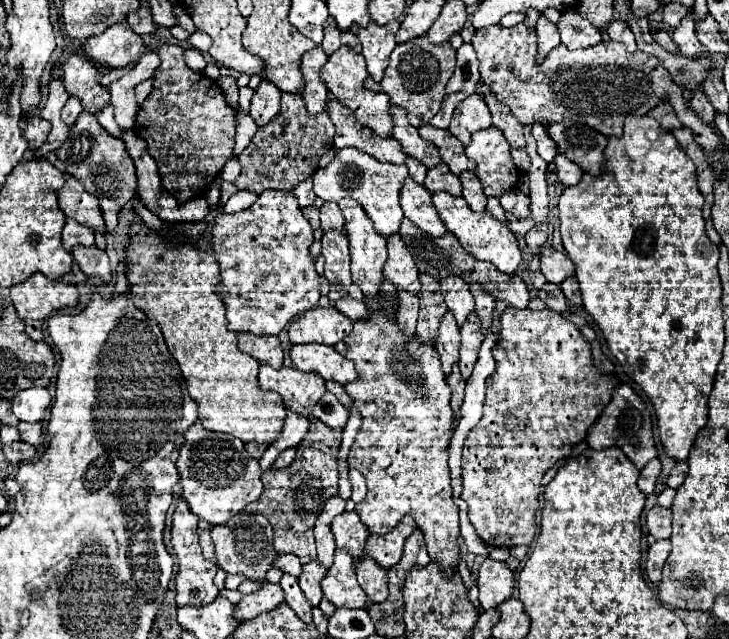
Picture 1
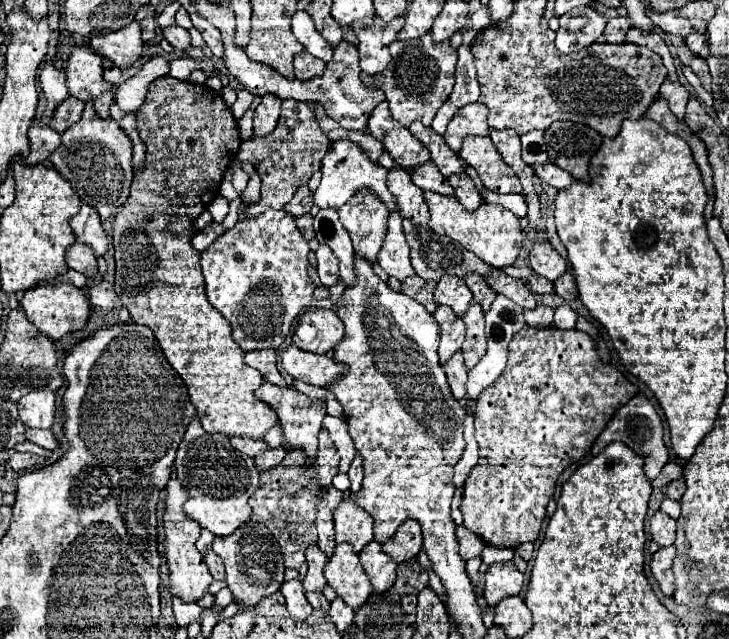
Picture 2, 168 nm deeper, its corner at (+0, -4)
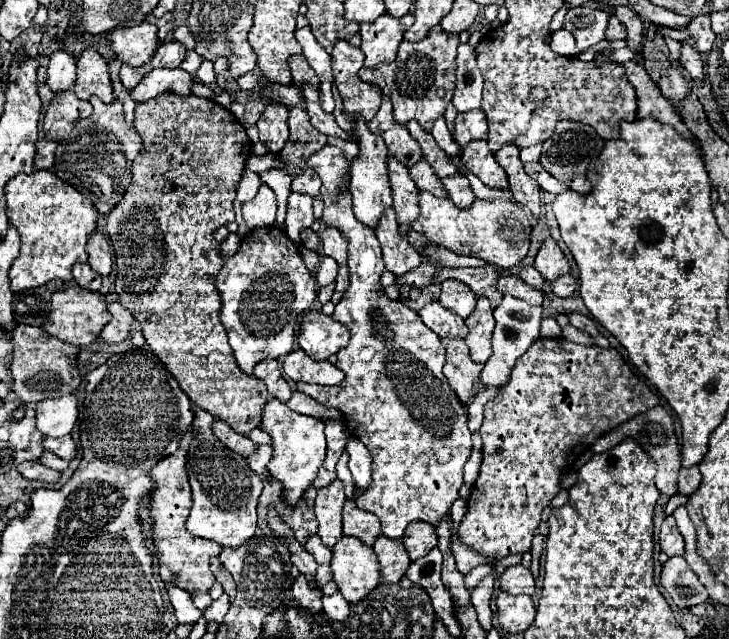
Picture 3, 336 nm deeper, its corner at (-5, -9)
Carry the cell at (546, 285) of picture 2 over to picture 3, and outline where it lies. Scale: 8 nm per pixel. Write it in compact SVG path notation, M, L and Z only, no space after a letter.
M534 266L522 268L518 276L520 276L524 282L528 282L528 286L534 286L536 290L544 290L544 286L546 286L546 280L542 278L542 274L540 274Z

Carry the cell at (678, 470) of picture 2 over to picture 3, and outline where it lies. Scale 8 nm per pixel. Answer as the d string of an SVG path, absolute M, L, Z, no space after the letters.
M698 466L682 468L682 470L680 470L680 474L678 474L678 492L680 492L680 494L688 494L688 496L690 496L690 494L698 488L700 480L702 480L702 476L700 476Z

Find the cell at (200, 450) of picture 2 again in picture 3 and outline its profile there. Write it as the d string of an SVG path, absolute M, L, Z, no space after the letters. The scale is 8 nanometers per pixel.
M196 408L196 416L194 416L194 432L196 436L190 442L190 450L188 450L188 460L186 460L186 472L190 478L190 486L192 486L192 498L194 498L194 506L190 510L190 516L186 520L186 528L190 534L200 536L200 538L210 538L216 540L220 546L230 546L236 548L240 544L244 544L248 538L252 538L256 534L256 502L258 496L262 492L262 480L258 478L258 474L248 466L248 460L244 456L240 456L238 452L226 448L212 432L212 424L214 424L214 416L208 414L206 410Z

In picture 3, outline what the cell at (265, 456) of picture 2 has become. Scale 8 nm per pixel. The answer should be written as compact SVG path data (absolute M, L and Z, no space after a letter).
M260 446L260 448L248 458L252 470L258 472L260 476L268 476L268 468L266 468L266 466L268 466L268 462L270 462L270 458L272 458L272 452L274 452L272 446Z

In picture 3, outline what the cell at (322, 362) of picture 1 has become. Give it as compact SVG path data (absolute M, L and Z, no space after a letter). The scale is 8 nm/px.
M302 348L292 350L284 358L284 372L294 382L310 382L310 384L340 384L344 380L344 372L338 370L328 360L316 362Z

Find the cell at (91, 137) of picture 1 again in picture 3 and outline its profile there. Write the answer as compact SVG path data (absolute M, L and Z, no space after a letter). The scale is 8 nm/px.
M90 98L90 104L94 106L92 114L74 126L68 140L58 144L54 172L90 198L100 214L110 214L132 182L132 162L140 152L142 140L134 128L124 124L124 112L118 100L114 104L104 104L98 98Z

